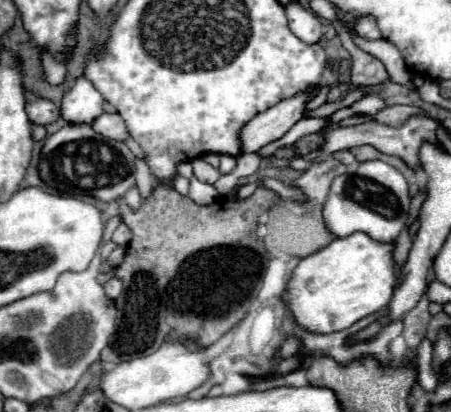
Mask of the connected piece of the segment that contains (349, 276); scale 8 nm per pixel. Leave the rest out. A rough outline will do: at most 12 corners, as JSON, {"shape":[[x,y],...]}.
{"shape":[[358,231],[302,259],[296,323],[348,329],[394,297],[394,243]]}

